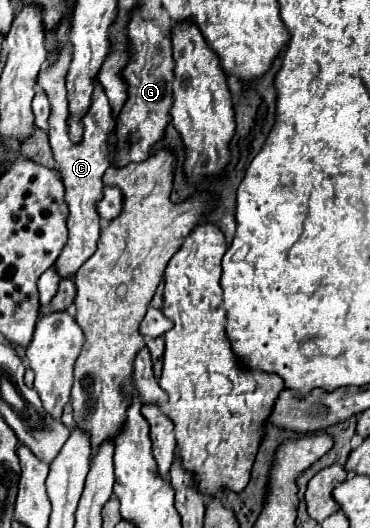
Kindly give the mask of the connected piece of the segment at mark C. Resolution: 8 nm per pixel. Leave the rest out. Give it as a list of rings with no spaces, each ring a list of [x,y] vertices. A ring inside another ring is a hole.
[[[69,17],[65,21],[61,21],[59,29],[57,29],[57,41],[61,41],[61,53],[57,57],[57,61],[45,69],[41,69],[37,83],[39,87],[47,93],[49,103],[51,103],[51,119],[49,119],[49,141],[51,141],[51,151],[53,151],[53,159],[57,161],[57,169],[61,175],[61,181],[65,185],[65,205],[67,205],[67,229],[69,229],[69,243],[67,247],[61,251],[59,259],[55,261],[53,269],[57,271],[57,275],[61,279],[65,277],[75,277],[77,269],[95,253],[95,245],[101,233],[101,225],[99,225],[99,215],[95,211],[95,203],[101,197],[103,191],[103,173],[109,169],[109,135],[115,129],[115,119],[111,113],[111,105],[107,101],[107,95],[103,91],[101,85],[97,85],[95,93],[93,93],[93,103],[91,109],[87,111],[87,115],[83,117],[83,125],[85,125],[85,135],[83,141],[79,145],[75,145],[69,135],[67,135],[67,89],[65,89],[65,75],[69,69]]]

